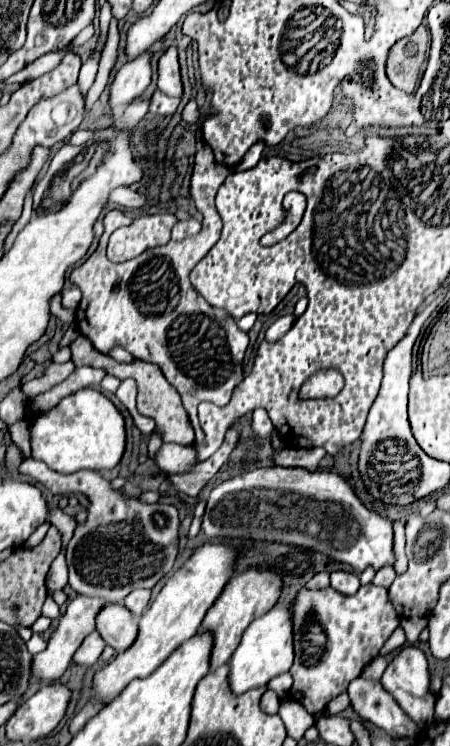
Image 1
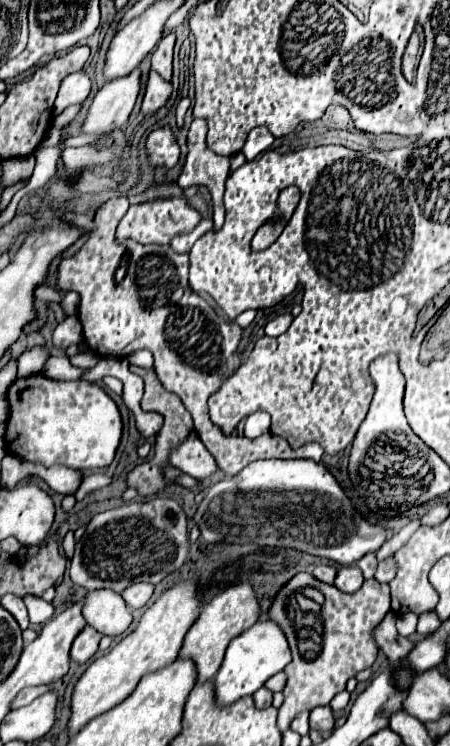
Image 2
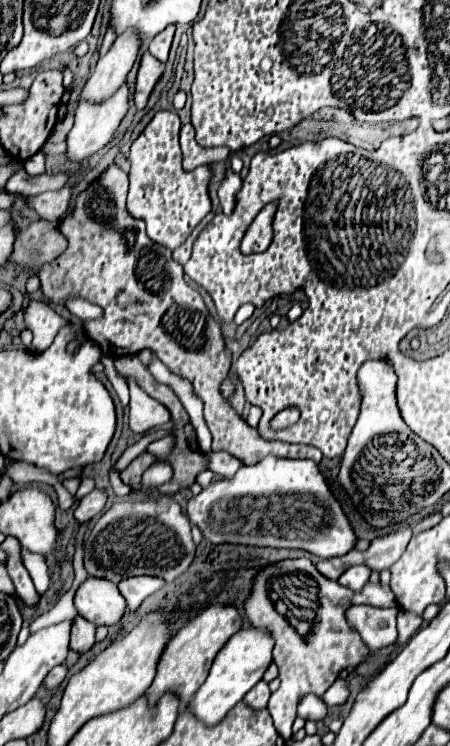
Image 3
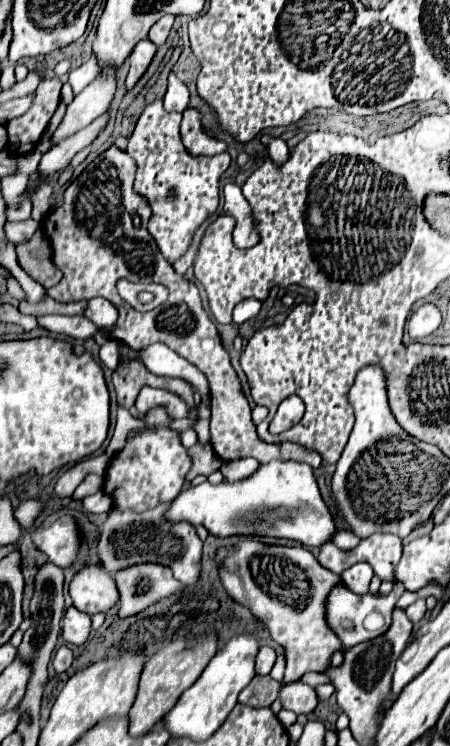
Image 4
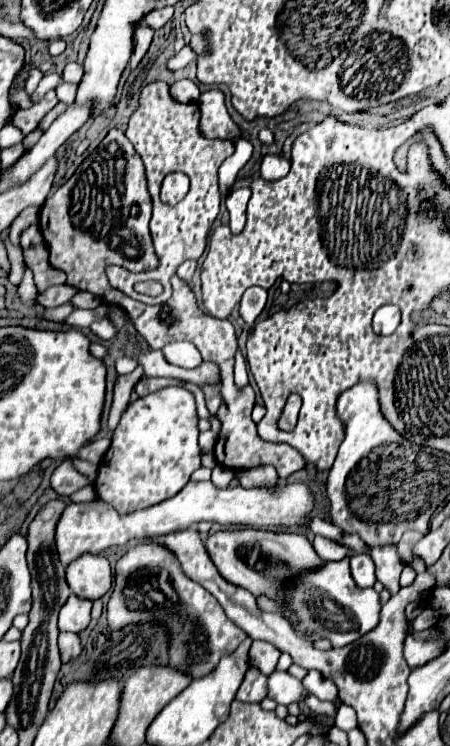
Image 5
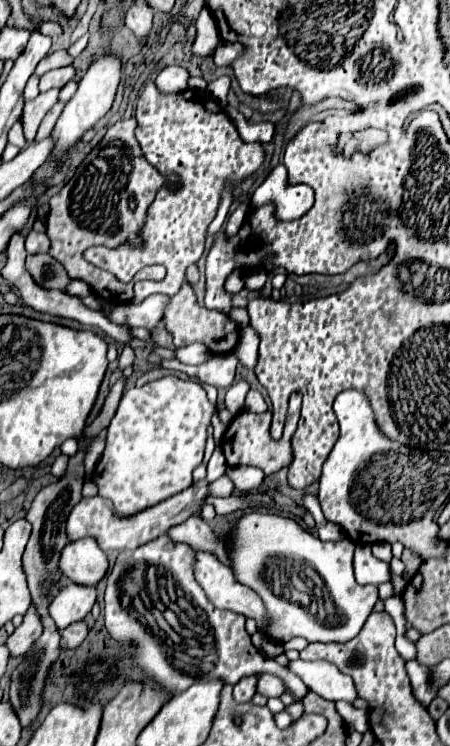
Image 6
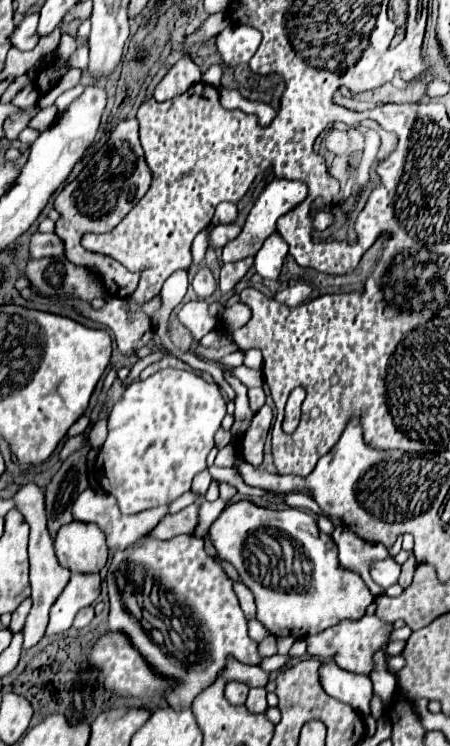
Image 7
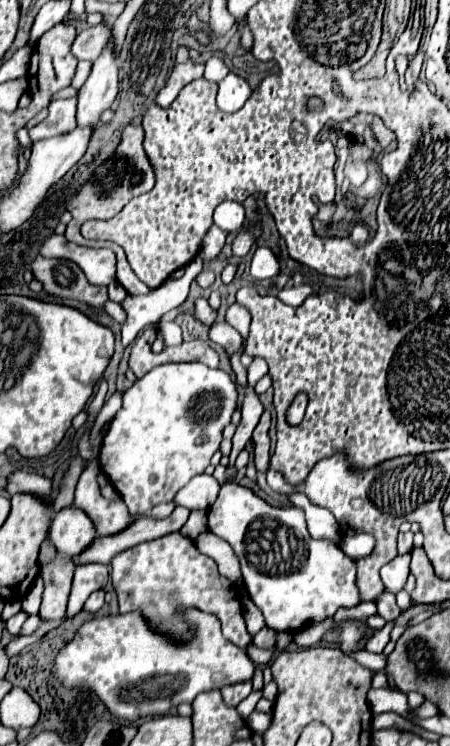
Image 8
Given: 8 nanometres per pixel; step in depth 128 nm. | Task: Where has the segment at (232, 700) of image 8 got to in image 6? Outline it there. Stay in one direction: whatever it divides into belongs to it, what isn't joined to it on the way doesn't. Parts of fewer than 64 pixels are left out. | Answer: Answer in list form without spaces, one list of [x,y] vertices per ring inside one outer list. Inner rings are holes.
[[[246,676],[234,686],[234,700],[236,702],[250,702],[252,696],[256,694],[256,682],[258,676]]]

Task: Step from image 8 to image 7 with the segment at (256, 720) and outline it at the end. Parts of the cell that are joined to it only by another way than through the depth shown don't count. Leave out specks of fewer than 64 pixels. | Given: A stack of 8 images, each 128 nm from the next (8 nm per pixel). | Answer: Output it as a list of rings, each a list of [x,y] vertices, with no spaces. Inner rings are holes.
[[[250,688],[248,700],[246,700],[246,708],[250,712],[266,712],[266,708],[268,708],[266,690],[264,688]]]

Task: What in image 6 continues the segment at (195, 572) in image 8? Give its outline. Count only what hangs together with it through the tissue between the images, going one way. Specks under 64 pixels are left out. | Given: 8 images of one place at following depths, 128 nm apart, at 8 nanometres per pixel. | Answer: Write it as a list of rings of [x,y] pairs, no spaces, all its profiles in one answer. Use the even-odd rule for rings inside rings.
[[[160,536],[136,550],[124,550],[120,552],[112,574],[108,578],[106,586],[106,630],[108,634],[118,642],[132,642],[136,646],[136,662],[154,676],[156,684],[166,692],[182,692],[190,688],[194,682],[208,682],[214,678],[226,680],[228,684],[236,684],[240,678],[250,674],[278,674],[288,686],[290,692],[300,700],[308,694],[308,688],[304,682],[290,670],[282,668],[278,662],[266,660],[262,654],[256,652],[256,648],[250,642],[248,632],[244,630],[246,618],[234,612],[226,612],[220,608],[214,608],[206,594],[202,592],[202,586],[196,582],[194,572],[194,550],[188,544],[174,544],[168,536]],[[190,636],[196,638],[190,644]]]

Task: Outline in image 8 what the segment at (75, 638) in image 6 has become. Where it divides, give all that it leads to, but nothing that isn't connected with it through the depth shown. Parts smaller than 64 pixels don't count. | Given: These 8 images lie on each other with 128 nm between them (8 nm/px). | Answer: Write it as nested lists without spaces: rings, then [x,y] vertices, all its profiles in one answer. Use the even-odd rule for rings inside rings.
[[[98,590],[98,592],[94,592],[94,594],[86,600],[86,604],[84,604],[84,612],[88,612],[88,614],[96,614],[102,606],[104,606],[104,590]]]

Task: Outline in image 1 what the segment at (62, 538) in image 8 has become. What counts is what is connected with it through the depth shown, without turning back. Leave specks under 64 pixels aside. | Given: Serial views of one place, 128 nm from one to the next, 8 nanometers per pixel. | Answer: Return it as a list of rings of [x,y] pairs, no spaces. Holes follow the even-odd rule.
[[[106,604],[96,616],[96,630],[104,642],[120,654],[134,644],[138,636],[138,620],[134,620],[132,612],[124,604]]]

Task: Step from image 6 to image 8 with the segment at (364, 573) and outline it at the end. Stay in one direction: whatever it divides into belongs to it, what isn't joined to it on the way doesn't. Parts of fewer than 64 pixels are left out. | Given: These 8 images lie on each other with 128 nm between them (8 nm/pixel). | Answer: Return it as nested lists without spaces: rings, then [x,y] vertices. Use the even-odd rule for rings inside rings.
[[[410,554],[404,556],[396,556],[392,562],[388,562],[382,570],[380,570],[380,578],[384,582],[384,588],[392,594],[400,592],[406,584],[410,572]]]

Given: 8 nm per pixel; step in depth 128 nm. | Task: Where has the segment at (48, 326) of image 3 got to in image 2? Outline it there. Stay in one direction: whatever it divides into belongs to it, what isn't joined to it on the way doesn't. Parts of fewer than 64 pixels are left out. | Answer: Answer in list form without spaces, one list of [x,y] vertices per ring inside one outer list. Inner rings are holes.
[[[32,348],[24,352],[18,360],[18,378],[26,378],[32,374],[38,374],[42,366],[48,360],[48,350],[46,348]]]

